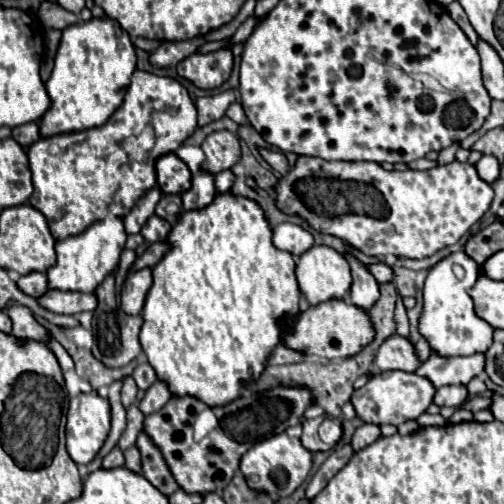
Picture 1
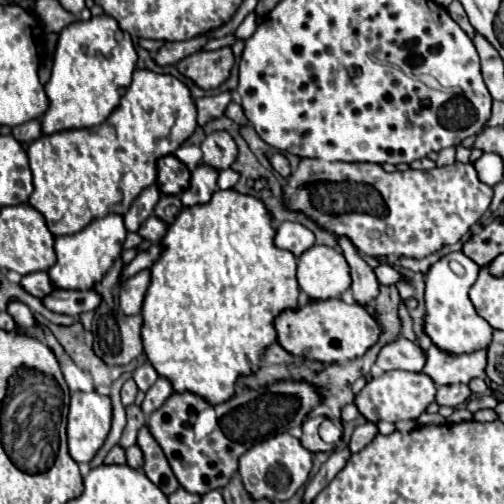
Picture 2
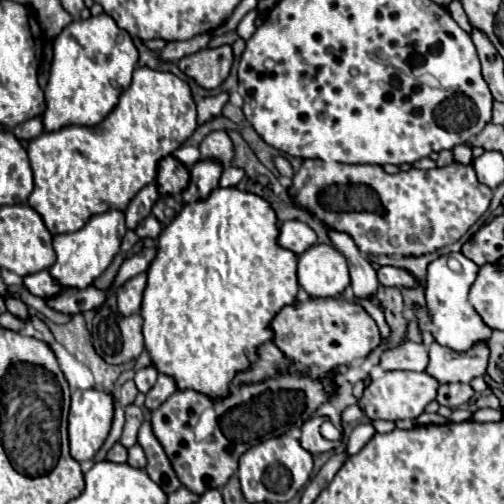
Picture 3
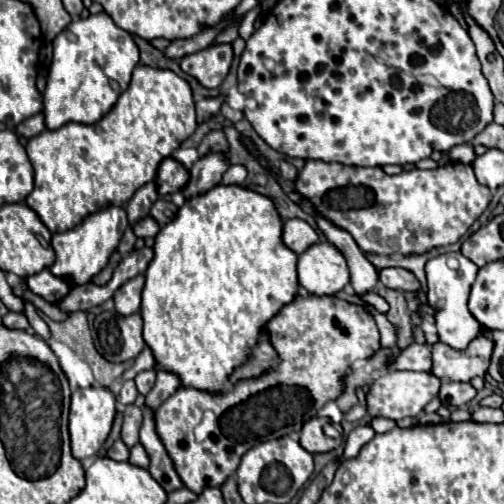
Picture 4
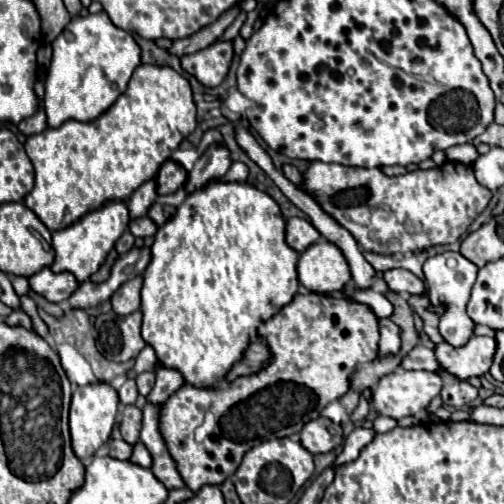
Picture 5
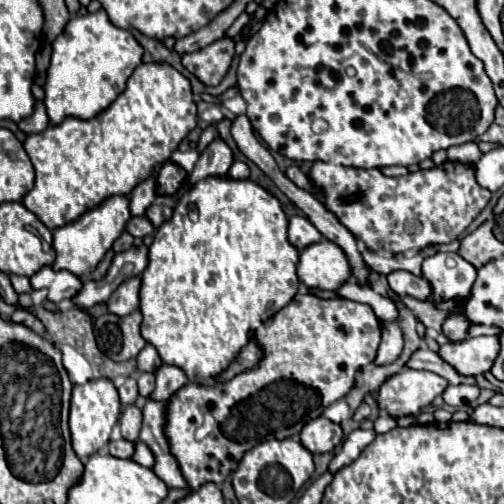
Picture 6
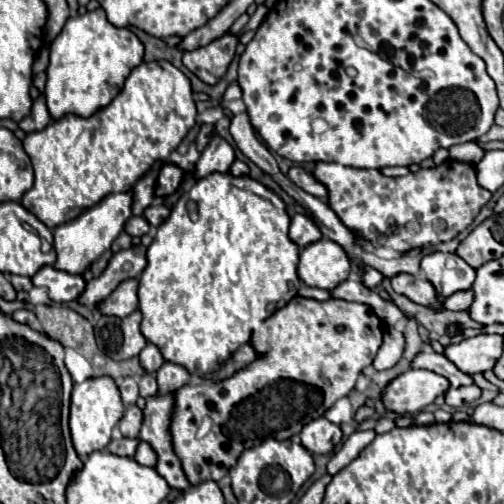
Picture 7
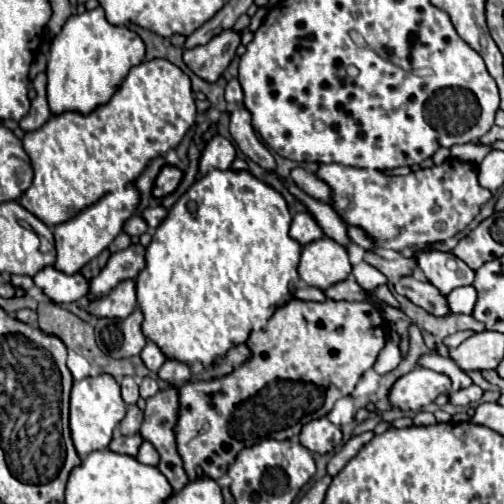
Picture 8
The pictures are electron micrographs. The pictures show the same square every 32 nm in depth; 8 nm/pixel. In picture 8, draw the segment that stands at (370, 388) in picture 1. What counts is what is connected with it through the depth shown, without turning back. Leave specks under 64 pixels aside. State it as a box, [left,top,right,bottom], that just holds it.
[390,368,452,410]

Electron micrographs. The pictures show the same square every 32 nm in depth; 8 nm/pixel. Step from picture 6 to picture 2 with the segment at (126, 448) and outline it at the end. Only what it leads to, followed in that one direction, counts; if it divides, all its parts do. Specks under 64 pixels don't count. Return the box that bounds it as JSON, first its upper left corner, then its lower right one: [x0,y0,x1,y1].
[104,444,126,464]

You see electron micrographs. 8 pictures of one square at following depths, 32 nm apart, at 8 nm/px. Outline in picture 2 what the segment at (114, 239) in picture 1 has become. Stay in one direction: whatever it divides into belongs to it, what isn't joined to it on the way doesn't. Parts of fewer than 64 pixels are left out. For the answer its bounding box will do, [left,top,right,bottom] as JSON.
[48,214,126,290]

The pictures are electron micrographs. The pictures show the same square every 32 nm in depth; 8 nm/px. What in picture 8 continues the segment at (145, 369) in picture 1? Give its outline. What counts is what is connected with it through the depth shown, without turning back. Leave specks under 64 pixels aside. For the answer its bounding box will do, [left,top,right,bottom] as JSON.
[140,378,158,400]

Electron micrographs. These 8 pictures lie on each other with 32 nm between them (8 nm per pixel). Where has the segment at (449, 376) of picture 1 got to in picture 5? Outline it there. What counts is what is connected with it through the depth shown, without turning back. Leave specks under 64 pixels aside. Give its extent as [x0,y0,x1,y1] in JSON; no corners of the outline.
[436,336,496,380]

